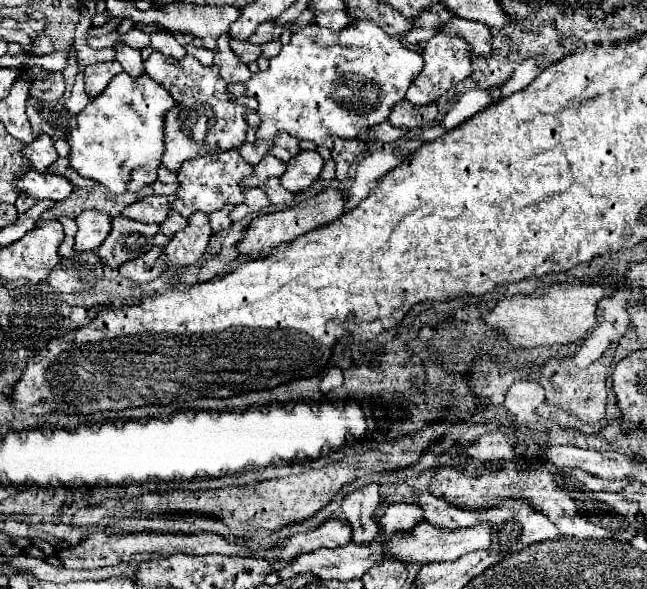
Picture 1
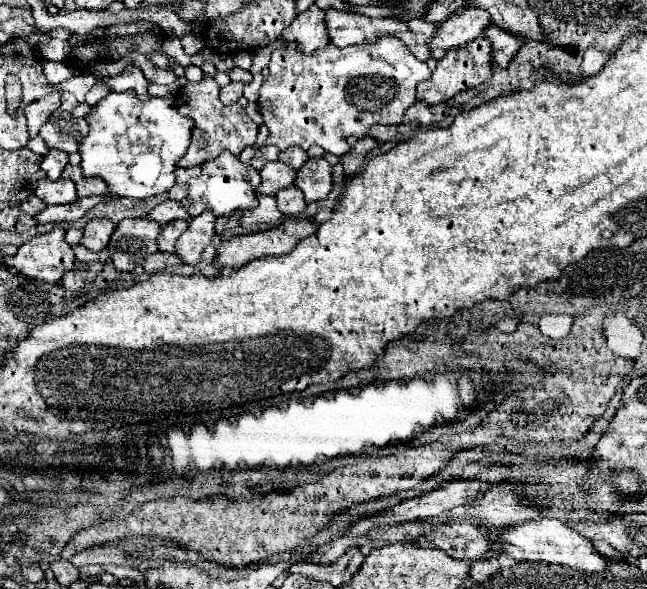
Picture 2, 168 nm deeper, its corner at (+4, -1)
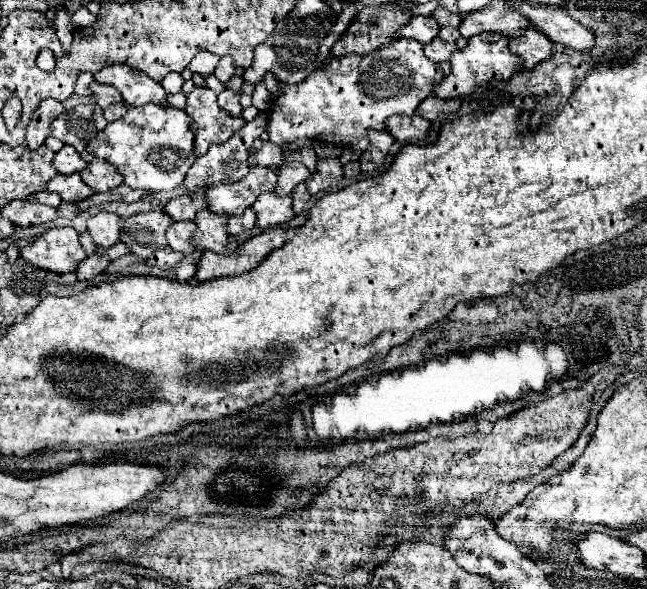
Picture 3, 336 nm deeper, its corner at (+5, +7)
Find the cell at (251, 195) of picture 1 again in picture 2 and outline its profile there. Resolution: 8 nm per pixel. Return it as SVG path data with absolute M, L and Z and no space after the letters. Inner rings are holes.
M262 195L258 201L260 201L258 207L254 207L254 209L250 209L249 211L243 211L243 223L244 219L248 219L246 225L260 225L260 223L274 225L282 217L282 213L276 207L276 199Z

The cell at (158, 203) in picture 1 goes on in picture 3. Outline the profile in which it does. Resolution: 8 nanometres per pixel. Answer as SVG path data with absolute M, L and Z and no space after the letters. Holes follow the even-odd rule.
M197 191L195 195L181 195L171 199L165 205L165 211L175 219L175 221L193 221L199 209L207 207L205 191Z

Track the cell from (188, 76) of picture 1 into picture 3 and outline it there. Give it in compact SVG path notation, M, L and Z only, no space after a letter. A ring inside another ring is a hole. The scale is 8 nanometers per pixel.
M195 87L187 97L187 115L195 131L195 153L205 155L211 143L225 143L243 127L241 117L227 115L217 105L217 95L207 87Z

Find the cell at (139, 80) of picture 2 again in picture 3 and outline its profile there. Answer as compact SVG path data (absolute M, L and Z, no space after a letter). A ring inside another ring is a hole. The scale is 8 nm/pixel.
M105 67L99 75L95 75L95 81L117 87L125 103L131 107L147 103L167 107L167 93L161 83L147 79L147 75L139 75L139 71L131 71L129 67Z

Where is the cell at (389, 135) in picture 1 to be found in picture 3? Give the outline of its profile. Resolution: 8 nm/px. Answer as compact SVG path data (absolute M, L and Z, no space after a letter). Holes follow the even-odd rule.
M393 115L387 119L387 131L401 143L423 141L429 135L431 123L419 115Z

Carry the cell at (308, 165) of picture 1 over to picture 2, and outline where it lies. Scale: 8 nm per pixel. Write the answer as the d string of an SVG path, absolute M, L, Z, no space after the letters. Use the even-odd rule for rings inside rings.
M324 157L308 159L302 169L296 171L294 185L304 193L306 203L324 199L332 189L332 171Z

